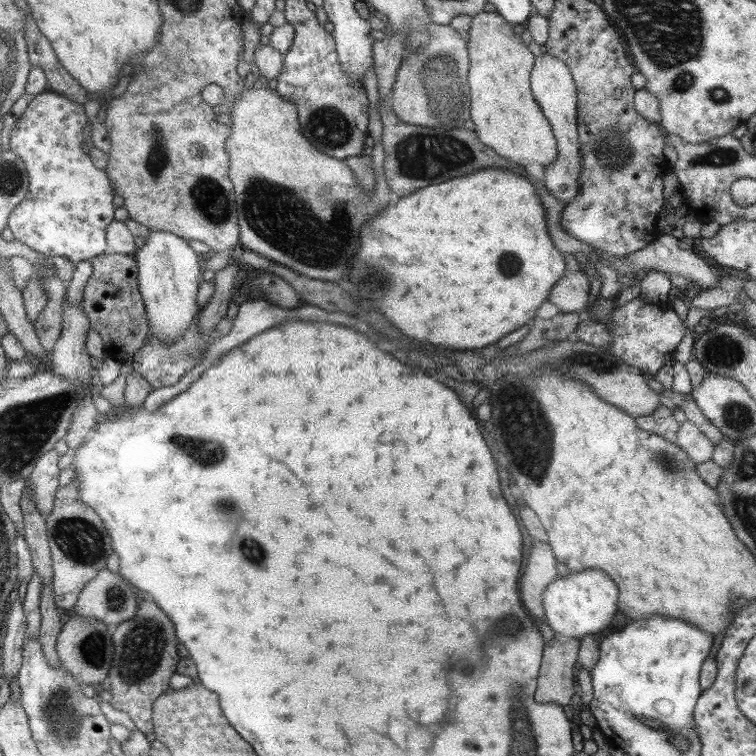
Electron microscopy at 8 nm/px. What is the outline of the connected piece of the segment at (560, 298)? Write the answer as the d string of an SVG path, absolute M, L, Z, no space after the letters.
M568 271L551 291L548 301L558 306L561 313L577 312L583 315L589 304L589 290L589 277L585 272Z

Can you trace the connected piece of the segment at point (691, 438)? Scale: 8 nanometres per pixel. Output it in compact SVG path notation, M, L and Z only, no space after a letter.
M686 420L680 426L676 442L695 460L696 464L712 460L715 444L691 421Z

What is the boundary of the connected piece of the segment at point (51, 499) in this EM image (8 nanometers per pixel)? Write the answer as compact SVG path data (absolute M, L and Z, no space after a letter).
M56 449L50 450L39 458L35 466L35 472L28 478L32 484L32 496L34 496L34 506L47 516L55 508L55 494L58 492L58 454Z

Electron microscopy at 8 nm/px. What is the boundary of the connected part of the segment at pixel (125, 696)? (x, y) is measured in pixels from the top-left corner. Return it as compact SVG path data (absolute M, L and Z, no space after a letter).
M142 602L140 614L117 625L115 634L116 654L107 680L111 685L110 704L116 710L126 712L145 735L155 730L154 704L162 693L168 692L170 677L176 673L176 664L180 660L176 650L174 624L170 618L154 604Z

